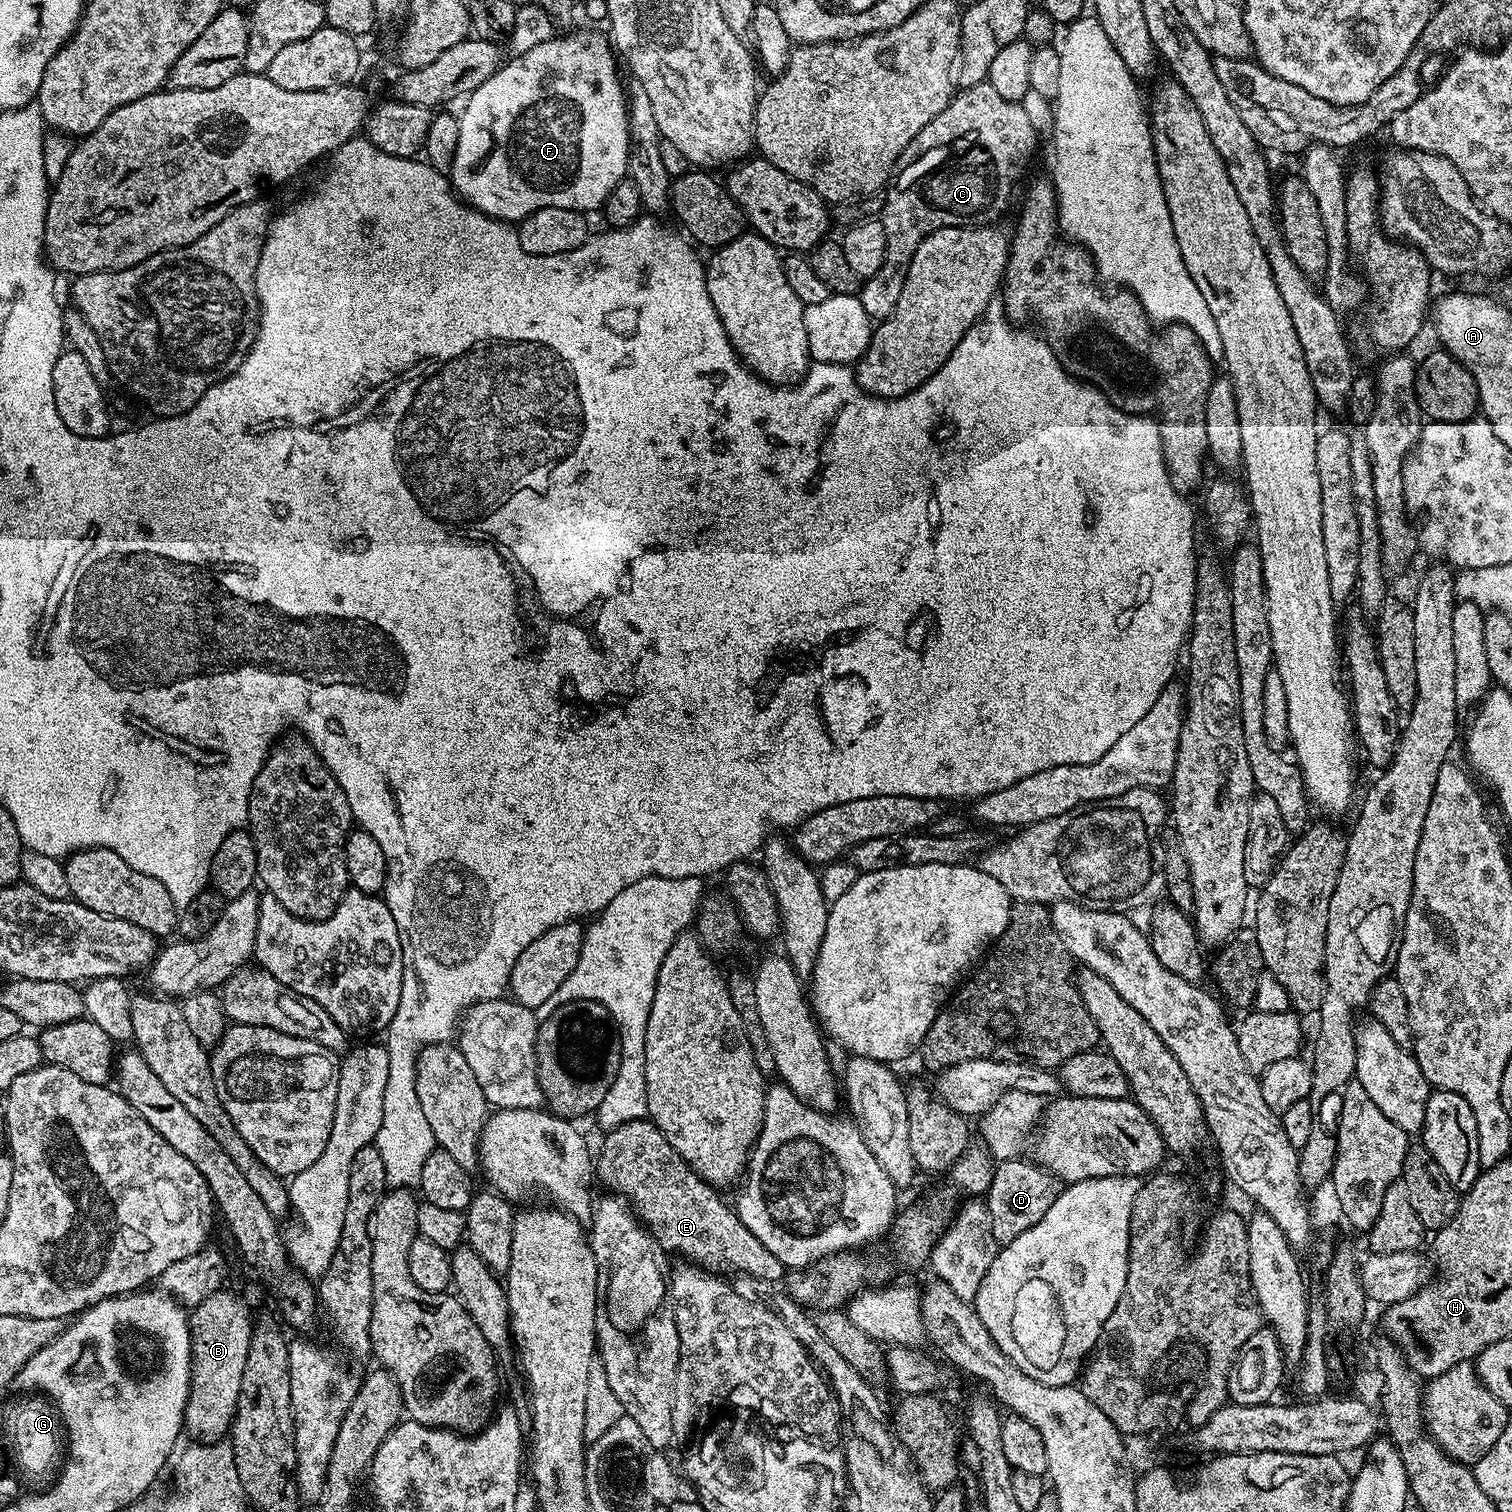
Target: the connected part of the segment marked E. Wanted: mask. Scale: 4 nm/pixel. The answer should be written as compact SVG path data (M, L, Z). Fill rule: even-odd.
M646 1118L623 1123L620 1127L609 1129L604 1136L594 1162L597 1181L601 1181L607 1191L624 1197L632 1205L637 1219L665 1252L674 1256L678 1253L681 1259L712 1272L726 1270L731 1274L754 1276L769 1283L785 1279L784 1264L778 1262L778 1258L774 1258L774 1254L770 1254L770 1250L749 1232L737 1218L735 1209L721 1200L721 1193L693 1171L655 1123Z

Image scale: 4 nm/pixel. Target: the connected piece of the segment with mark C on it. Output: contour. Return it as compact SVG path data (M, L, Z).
M986 82L969 84L960 91L918 137L918 144L924 148L930 147L932 140L944 144L926 149L913 164L905 163L887 189L885 208L878 216L886 230L886 258L878 266L878 274L861 283L858 293L873 321L891 316L914 250L931 232L939 228L988 226L999 221L996 219L1007 210L1028 159L1036 152L1036 128L1023 103L1002 98Z

